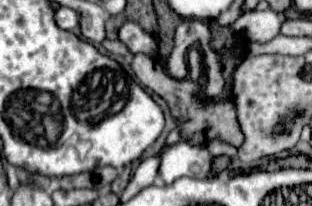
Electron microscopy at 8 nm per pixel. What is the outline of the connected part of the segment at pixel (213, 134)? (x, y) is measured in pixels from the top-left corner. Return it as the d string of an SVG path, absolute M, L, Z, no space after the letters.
M198 48L190 50L190 76L186 80L176 80L172 78L160 64L156 64L156 60L136 54L132 58L132 70L136 72L136 78L140 80L142 86L146 86L148 90L156 92L158 96L162 96L170 108L170 114L174 118L184 118L178 120L178 128L180 128L180 136L182 140L188 140L188 144L198 146L198 144L206 144L208 140L222 140L230 146L240 148L240 144L244 142L244 134L240 134L238 122L236 122L236 112L234 112L234 104L230 100L226 102L210 102L210 100L202 100L198 96L198 80L202 76L202 56L198 52Z

